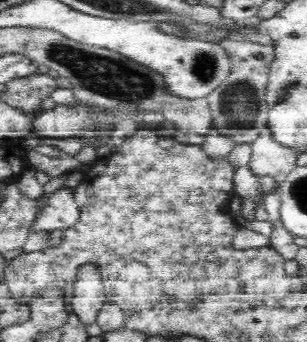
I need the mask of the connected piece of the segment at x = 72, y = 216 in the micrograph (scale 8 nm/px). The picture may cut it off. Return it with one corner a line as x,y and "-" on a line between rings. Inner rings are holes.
61,188
51,197
47,207
43,209
43,215
31,222
31,232
41,229
68,230
79,221
81,208
76,201
76,192
66,188

